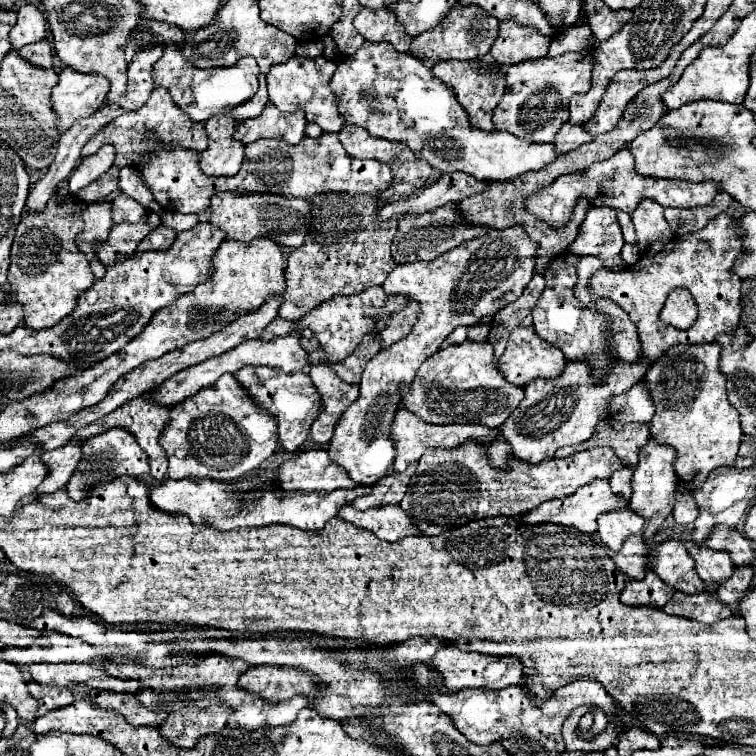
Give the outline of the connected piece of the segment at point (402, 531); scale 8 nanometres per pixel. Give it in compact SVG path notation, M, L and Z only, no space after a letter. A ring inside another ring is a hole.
M347 502L339 510L339 518L355 524L357 528L371 530L375 536L389 542L395 542L403 536L419 534L419 528L413 524L413 520L407 516L407 512L399 504L373 506L361 512L351 502Z

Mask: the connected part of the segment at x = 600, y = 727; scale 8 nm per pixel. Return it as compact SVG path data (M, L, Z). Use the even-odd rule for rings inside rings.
M597 706L591 707L590 712L596 718L596 731L590 732L590 740L592 740L596 735L598 735L600 732L604 730L604 728L608 723L608 719L607 719L607 716L604 715L604 712L602 711L602 709Z

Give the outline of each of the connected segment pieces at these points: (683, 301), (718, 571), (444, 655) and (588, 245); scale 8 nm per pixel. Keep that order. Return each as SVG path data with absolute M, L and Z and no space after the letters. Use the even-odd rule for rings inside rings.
M685 288L673 290L659 316L661 316L661 322L671 324L679 330L691 328L697 318L697 308L695 308L693 296Z
M691 548L689 554L695 560L695 572L699 574L699 578L705 584L713 584L713 582L723 582L727 580L727 576L731 576L733 572L733 564L729 560L727 552L721 550L711 550L711 548Z
M457 646L445 648L433 656L429 666L433 670L439 670L445 678L445 684L441 686L443 690L461 690L461 688L489 688L489 690L503 690L511 684L523 684L525 672L523 664L519 664L515 656L489 656L489 654L479 654L479 652L463 652Z
M589 206L569 252L579 256L591 254L601 258L607 268L617 268L623 266L619 256L623 244L625 240L617 222L617 210L607 206Z

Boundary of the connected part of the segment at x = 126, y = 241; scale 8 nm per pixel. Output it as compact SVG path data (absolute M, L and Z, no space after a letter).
M147 212L139 222L135 224L113 224L109 238L105 244L99 246L97 250L97 258L107 266L113 264L115 254L123 254L123 256L133 256L135 248L139 246L139 242L157 226L161 224L159 216L155 212Z

